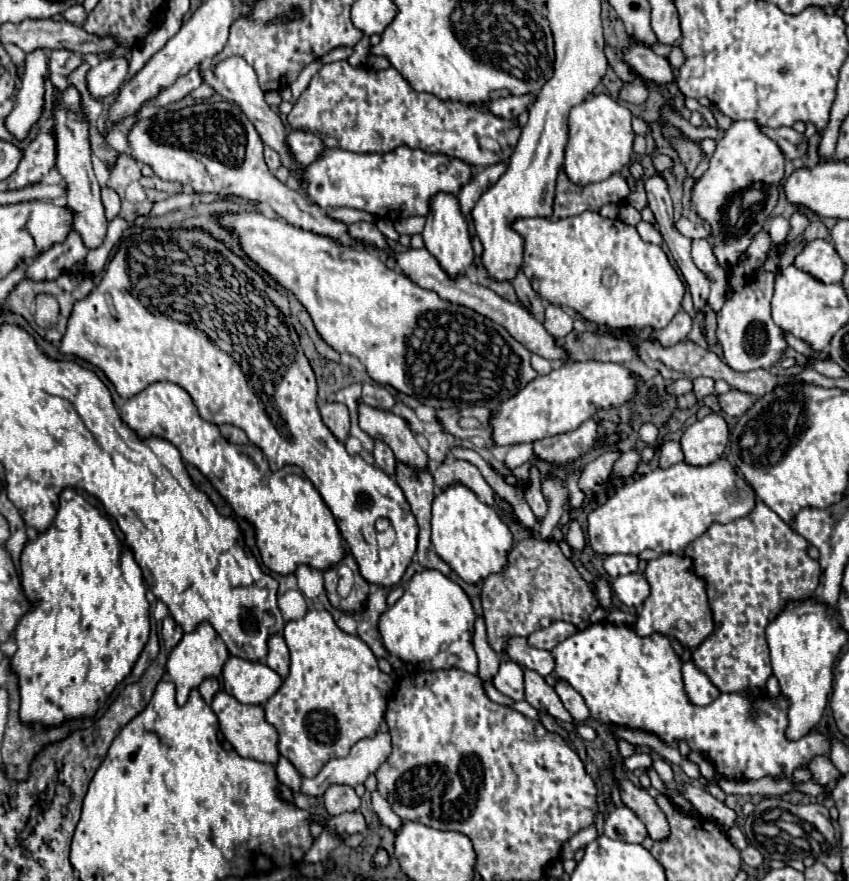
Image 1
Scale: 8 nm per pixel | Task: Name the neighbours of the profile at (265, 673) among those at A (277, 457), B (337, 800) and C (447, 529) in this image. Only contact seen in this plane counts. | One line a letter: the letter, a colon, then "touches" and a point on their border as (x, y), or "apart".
A: apart
B: apart
C: apart

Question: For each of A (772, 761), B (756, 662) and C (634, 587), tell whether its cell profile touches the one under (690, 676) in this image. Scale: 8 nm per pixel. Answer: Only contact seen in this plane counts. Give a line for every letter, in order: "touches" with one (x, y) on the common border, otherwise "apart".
A: touches (687, 693)
B: touches (705, 674)
C: apart

